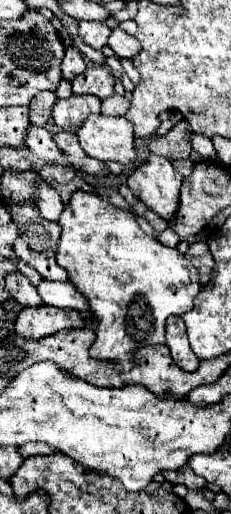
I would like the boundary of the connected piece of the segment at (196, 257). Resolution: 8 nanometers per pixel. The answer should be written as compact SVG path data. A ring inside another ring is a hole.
M194 242L194 244L190 244L190 250L186 252L186 258L198 268L200 282L208 284L212 268L214 268L214 258L212 258L212 254L208 250L208 244L206 242Z

